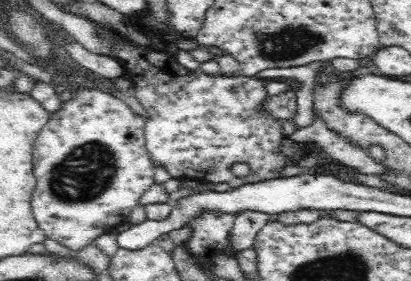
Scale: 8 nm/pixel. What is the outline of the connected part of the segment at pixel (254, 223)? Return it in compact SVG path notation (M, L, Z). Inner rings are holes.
M244 209L236 213L231 231L230 246L232 251L245 251L254 246L258 232L269 222L271 214Z

